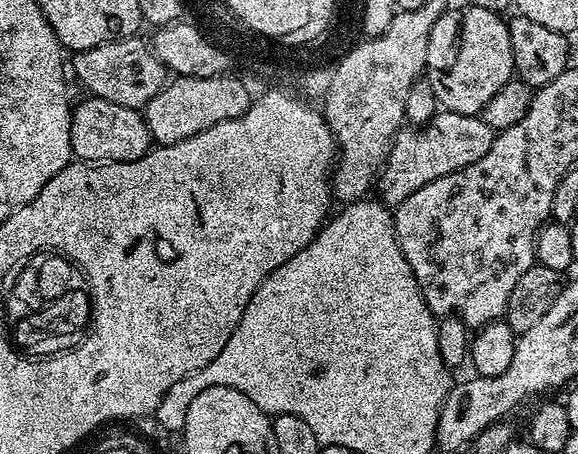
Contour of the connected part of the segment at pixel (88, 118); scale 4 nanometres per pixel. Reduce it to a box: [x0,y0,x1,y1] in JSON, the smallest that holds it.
[71,97,151,163]

